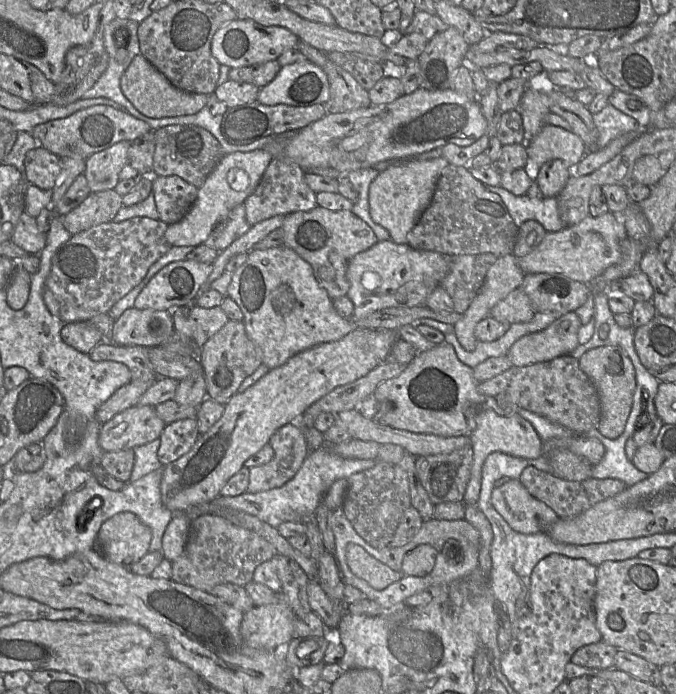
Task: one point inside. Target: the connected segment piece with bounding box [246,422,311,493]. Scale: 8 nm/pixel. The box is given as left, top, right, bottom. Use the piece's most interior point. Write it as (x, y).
(290, 447)

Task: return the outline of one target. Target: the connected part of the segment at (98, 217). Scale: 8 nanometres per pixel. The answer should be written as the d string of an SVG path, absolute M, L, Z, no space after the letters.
M115 189L92 192L79 206L62 217L63 225L71 235L75 235L111 222L123 206L122 198Z

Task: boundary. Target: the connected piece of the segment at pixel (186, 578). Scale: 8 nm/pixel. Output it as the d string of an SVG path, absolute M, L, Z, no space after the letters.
M202 514L192 520L184 551L172 561L171 579L208 593L224 583L245 587L253 580L257 566L276 554L273 545L255 532L237 526L221 516Z

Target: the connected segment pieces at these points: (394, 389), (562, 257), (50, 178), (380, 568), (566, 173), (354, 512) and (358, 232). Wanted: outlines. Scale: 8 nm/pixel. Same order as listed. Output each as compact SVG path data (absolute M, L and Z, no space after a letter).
M443 342L433 348L418 353L407 365L406 369L397 377L381 383L373 392L378 403L392 402L393 408L379 422L392 428L412 433L433 434L443 437L468 436L475 428L475 417L482 409L492 409L501 417L510 417L513 414L504 412L499 407L495 397L486 396L478 391L478 382L473 375L473 369L457 358L452 345Z
M610 211L597 217L588 215L574 226L558 232L547 232L532 252L518 259L518 264L525 274L560 274L588 284L606 268L619 261L620 242L626 237L628 235L620 216Z
M41 145L27 152L24 166L24 176L28 184L43 190L53 190L59 182L60 159Z
M349 543L346 559L351 571L376 590L382 590L399 579L399 573L371 556L360 545Z
M554 159L545 162L536 172L536 182L544 197L557 197L566 185L573 170L562 160Z
M376 461L375 465L367 470L355 473L351 475L348 479L348 491L346 493L346 497L342 506L342 512L346 516L346 518L351 522L352 526L354 527L355 531L358 535L364 539L367 543L369 543L372 547L376 549L382 549L385 547L389 547L389 543L394 536L394 533L397 529L397 526L405 512L411 506L410 502L410 490L409 490L409 483L407 473L403 470L403 468L399 464L390 464L387 462Z
M319 205L310 211L298 211L286 215L282 229L284 231L284 245L293 249L311 265L317 282L328 292L331 299L347 295L350 289L350 283L346 277L349 261L355 255L370 249L378 242L371 227L352 211L332 211Z

